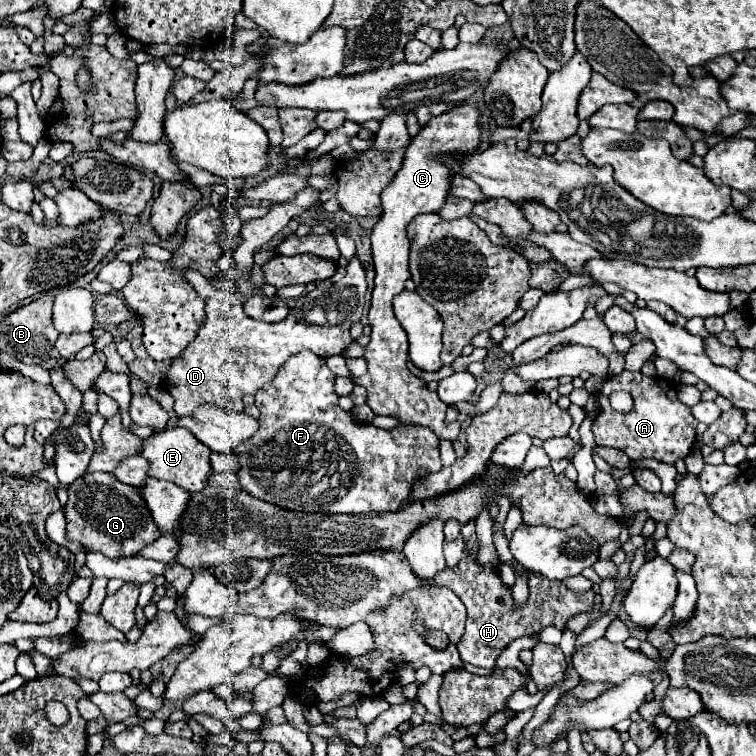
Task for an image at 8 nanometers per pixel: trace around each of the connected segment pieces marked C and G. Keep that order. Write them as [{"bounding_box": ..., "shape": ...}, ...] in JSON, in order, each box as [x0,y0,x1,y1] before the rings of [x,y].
[{"bounding_box":[353,105,479,441],"shape":[[[459,105],[451,111],[433,117],[427,127],[411,141],[405,153],[403,167],[395,175],[395,179],[385,187],[381,193],[383,215],[379,223],[373,227],[371,245],[373,245],[373,265],[375,265],[375,289],[371,299],[369,323],[373,327],[371,341],[365,347],[367,359],[367,373],[355,377],[353,383],[367,389],[367,405],[373,409],[375,415],[389,415],[399,419],[401,425],[423,425],[433,429],[437,437],[455,441],[459,437],[459,423],[445,425],[445,411],[447,405],[439,401],[435,391],[425,387],[425,381],[415,377],[407,369],[407,337],[393,313],[393,297],[405,289],[405,281],[411,277],[407,269],[409,261],[409,237],[407,225],[421,213],[439,213],[449,197],[451,177],[455,175],[453,169],[443,161],[449,155],[463,157],[477,149],[479,145],[479,111],[475,105]]]},{"bounding_box":[65,473,161,557],"shape":[[[87,473],[69,487],[69,501],[65,505],[67,537],[79,541],[87,551],[99,551],[107,557],[133,557],[145,545],[161,537],[157,525],[145,509],[135,487],[117,481],[111,473]]]}]

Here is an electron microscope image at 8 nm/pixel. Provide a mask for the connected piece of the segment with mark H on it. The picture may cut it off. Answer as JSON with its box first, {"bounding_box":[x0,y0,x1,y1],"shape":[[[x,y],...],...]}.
{"bounding_box":[429,535,595,669],"shape":[[[471,535],[461,561],[455,567],[447,567],[445,571],[429,579],[431,585],[443,585],[451,589],[467,607],[465,633],[459,641],[459,655],[463,661],[493,669],[497,657],[511,641],[525,635],[537,635],[541,627],[549,627],[549,625],[563,631],[573,615],[585,613],[593,603],[595,597],[593,591],[573,593],[561,581],[549,581],[547,577],[531,573],[527,603],[515,605],[511,587],[507,587],[499,577],[499,565],[481,565],[477,561],[477,551],[479,551],[477,535]]]}

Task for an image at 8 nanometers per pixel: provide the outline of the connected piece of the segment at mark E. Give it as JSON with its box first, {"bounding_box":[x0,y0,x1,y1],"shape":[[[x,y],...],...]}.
{"bounding_box":[139,427,211,493],"shape":[[[169,427],[157,435],[143,439],[143,447],[139,455],[149,461],[149,471],[147,471],[149,477],[171,481],[189,493],[201,491],[205,487],[205,481],[211,475],[209,447],[201,445],[201,441],[197,441],[187,429],[181,429],[181,427]]]}

